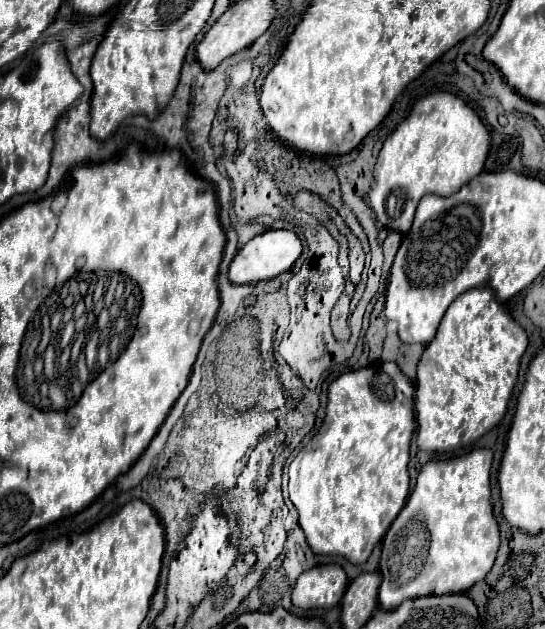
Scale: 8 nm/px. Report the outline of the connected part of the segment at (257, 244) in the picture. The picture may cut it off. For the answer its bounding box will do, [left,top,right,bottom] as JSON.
[229,229,301,283]

